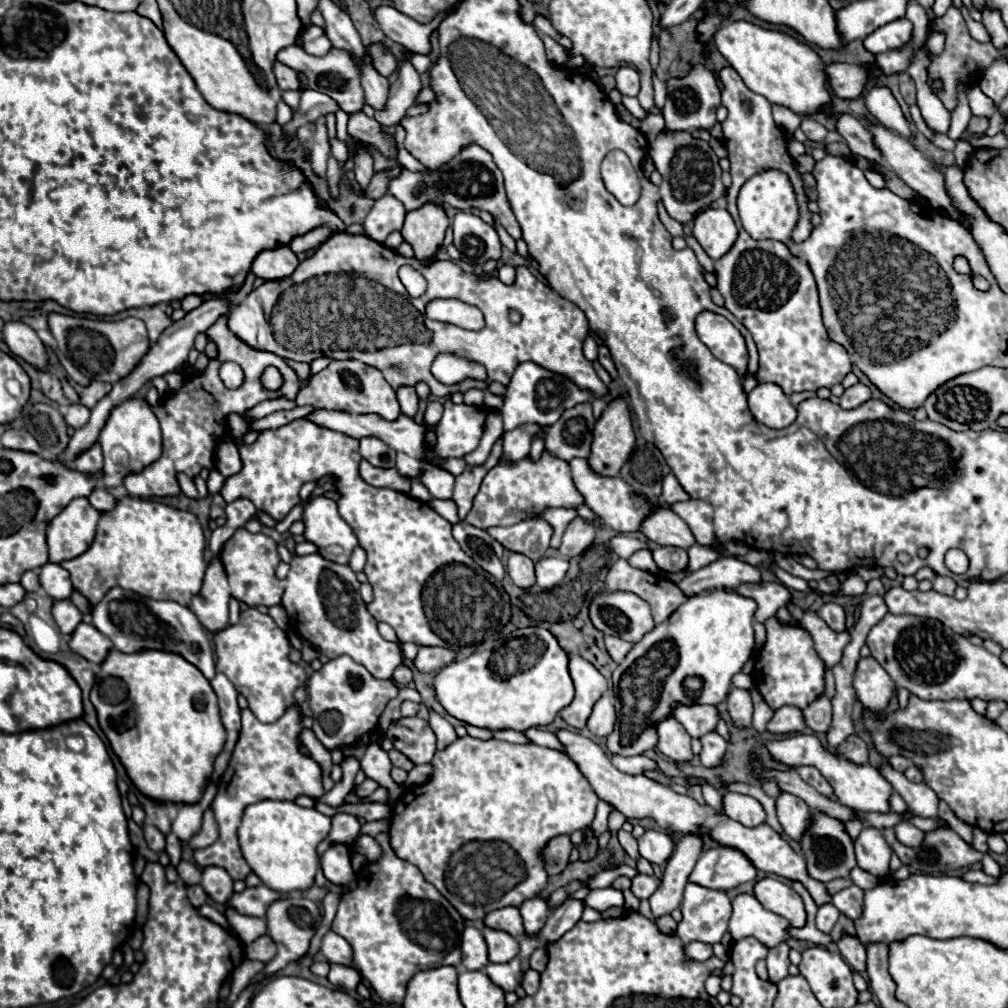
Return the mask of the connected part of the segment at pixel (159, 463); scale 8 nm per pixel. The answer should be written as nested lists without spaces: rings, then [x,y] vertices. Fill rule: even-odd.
[[[220,316],[206,330],[206,334],[218,346],[218,356],[210,360],[208,368],[202,374],[190,376],[178,392],[174,392],[166,398],[164,404],[152,406],[152,412],[156,414],[158,422],[162,422],[162,440],[164,440],[162,456],[154,464],[146,466],[142,472],[138,472],[138,474],[132,472],[124,478],[124,488],[128,490],[130,496],[140,496],[140,498],[160,496],[162,498],[162,496],[182,494],[182,490],[178,486],[178,478],[176,478],[178,472],[186,472],[190,478],[196,478],[202,468],[216,470],[216,444],[228,430],[228,416],[232,412],[244,416],[250,408],[254,408],[256,404],[260,404],[264,400],[274,400],[274,398],[296,400],[296,396],[300,392],[296,372],[280,356],[276,356],[272,352],[256,350],[256,348],[248,346],[246,342],[242,342],[236,334],[232,334],[228,328],[228,316]],[[226,360],[234,360],[244,370],[246,382],[238,390],[224,388],[224,384],[218,376],[218,370]],[[266,366],[276,366],[284,374],[284,388],[280,388],[278,392],[266,392],[260,384],[260,374],[264,372]]]

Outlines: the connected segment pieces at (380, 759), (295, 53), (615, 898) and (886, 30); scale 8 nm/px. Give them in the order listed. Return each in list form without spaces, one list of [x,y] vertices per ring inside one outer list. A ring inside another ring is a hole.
[[[378,740],[368,742],[368,748],[366,748],[364,756],[360,758],[360,768],[366,772],[368,778],[376,780],[382,788],[388,790],[388,800],[390,800],[390,802],[396,802],[396,800],[404,794],[406,788],[404,788],[402,784],[396,784],[396,782],[390,778],[392,762],[390,762],[388,752],[382,750],[382,746],[380,746]]]
[[[292,44],[292,46],[284,48],[284,50],[280,50],[280,54],[276,58],[280,62],[284,62],[286,66],[290,66],[292,70],[302,72],[308,78],[308,86],[310,88],[316,88],[318,92],[324,92],[324,94],[332,96],[340,104],[340,108],[344,112],[354,114],[354,112],[362,110],[362,106],[364,106],[364,92],[362,92],[362,86],[360,86],[360,70],[356,66],[356,60],[348,52],[332,48],[326,56],[316,58],[316,56],[306,54],[298,44]]]
[[[612,888],[590,890],[588,896],[584,898],[584,906],[592,908],[596,912],[604,912],[612,906],[624,906],[624,894],[620,890],[612,890]]]
[[[900,18],[896,22],[884,24],[878,30],[874,30],[870,36],[864,38],[864,46],[870,52],[890,52],[900,50],[904,44],[910,42],[912,36],[912,22],[908,18]]]

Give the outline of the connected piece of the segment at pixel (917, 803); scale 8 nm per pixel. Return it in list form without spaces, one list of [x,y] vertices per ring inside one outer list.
[[[882,760],[878,770],[892,784],[894,792],[898,792],[904,798],[910,812],[914,812],[916,816],[922,816],[922,818],[938,816],[938,796],[932,788],[928,788],[924,782],[920,782],[920,784],[910,782],[902,772],[894,770],[888,760]]]

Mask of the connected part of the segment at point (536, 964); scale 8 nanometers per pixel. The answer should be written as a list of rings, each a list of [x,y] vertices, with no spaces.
[[[536,950],[532,956],[530,956],[530,968],[542,972],[544,966],[548,962],[548,956],[546,956],[546,950]]]

